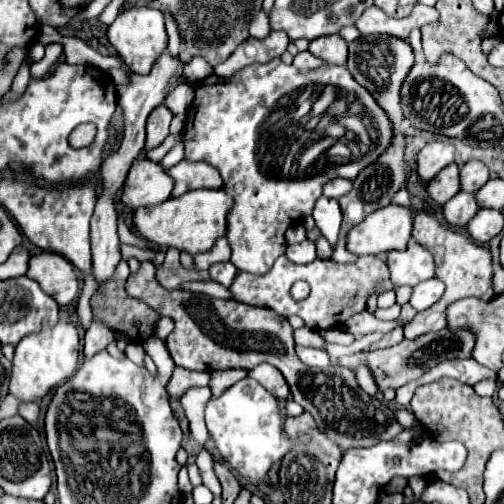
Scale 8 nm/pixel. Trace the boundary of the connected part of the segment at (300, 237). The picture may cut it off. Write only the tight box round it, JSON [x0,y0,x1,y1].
[286,223,306,243]

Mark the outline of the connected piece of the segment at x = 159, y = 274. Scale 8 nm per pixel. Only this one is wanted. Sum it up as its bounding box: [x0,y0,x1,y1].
[156,249,208,289]

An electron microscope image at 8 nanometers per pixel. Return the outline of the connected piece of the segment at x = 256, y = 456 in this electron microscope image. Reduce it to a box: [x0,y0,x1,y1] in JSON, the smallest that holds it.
[206,377,290,487]

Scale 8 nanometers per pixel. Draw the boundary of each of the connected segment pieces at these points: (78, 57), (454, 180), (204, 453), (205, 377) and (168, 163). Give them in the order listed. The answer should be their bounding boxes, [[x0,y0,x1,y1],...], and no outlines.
[[62,37,124,67],[426,163,460,205],[196,449,218,485],[166,365,210,397],[160,143,184,169]]

